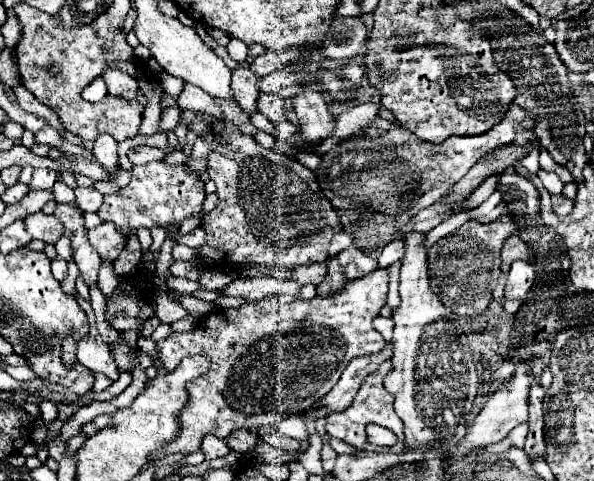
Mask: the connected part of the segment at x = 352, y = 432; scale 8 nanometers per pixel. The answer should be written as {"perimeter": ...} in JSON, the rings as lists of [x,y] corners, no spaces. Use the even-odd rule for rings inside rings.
{"perimeter":[[[385,360],[375,372],[371,372],[371,374],[365,378],[365,382],[361,384],[361,388],[359,388],[359,392],[357,392],[353,404],[351,404],[347,410],[343,410],[343,412],[339,412],[339,414],[329,414],[329,416],[327,416],[327,426],[325,426],[325,430],[327,430],[329,436],[339,438],[339,440],[343,440],[343,442],[347,442],[347,444],[351,444],[351,446],[355,446],[355,448],[359,448],[359,450],[381,452],[381,446],[375,446],[375,444],[369,444],[369,442],[367,442],[367,432],[365,432],[367,424],[377,424],[377,426],[389,428],[389,430],[399,438],[395,446],[383,448],[383,452],[395,452],[395,454],[399,454],[399,452],[403,450],[403,422],[401,422],[401,418],[395,414],[391,394],[389,394],[389,392],[385,390],[385,386],[383,386],[383,378],[385,378],[389,372],[391,372],[391,360]]]}

